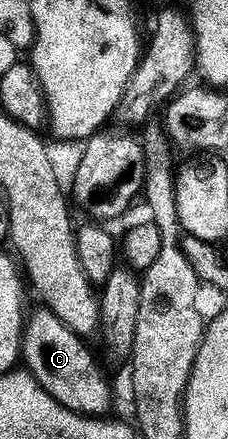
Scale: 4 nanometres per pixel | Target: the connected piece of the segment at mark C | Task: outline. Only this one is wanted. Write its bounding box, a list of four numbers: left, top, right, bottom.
[22,309,114,417]

